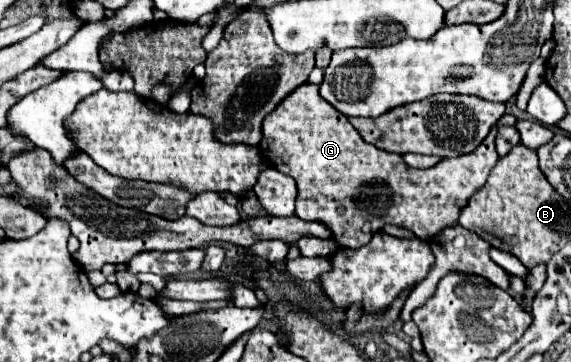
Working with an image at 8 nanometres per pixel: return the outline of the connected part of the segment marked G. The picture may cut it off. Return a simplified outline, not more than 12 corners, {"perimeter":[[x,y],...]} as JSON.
{"perimeter":[[306,82],[258,148],[294,214],[354,250],[386,224],[454,226],[498,162],[496,128],[426,170],[364,142]]}

